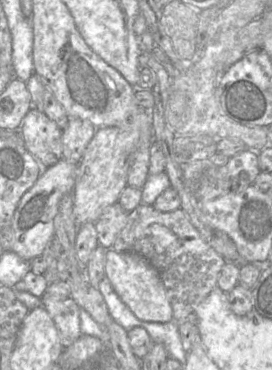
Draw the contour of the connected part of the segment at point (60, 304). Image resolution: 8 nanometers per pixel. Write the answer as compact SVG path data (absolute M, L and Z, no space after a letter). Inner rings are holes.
M43 294L41 303L57 328L63 348L72 345L82 335L80 331L80 307L70 297L56 299L49 294Z

